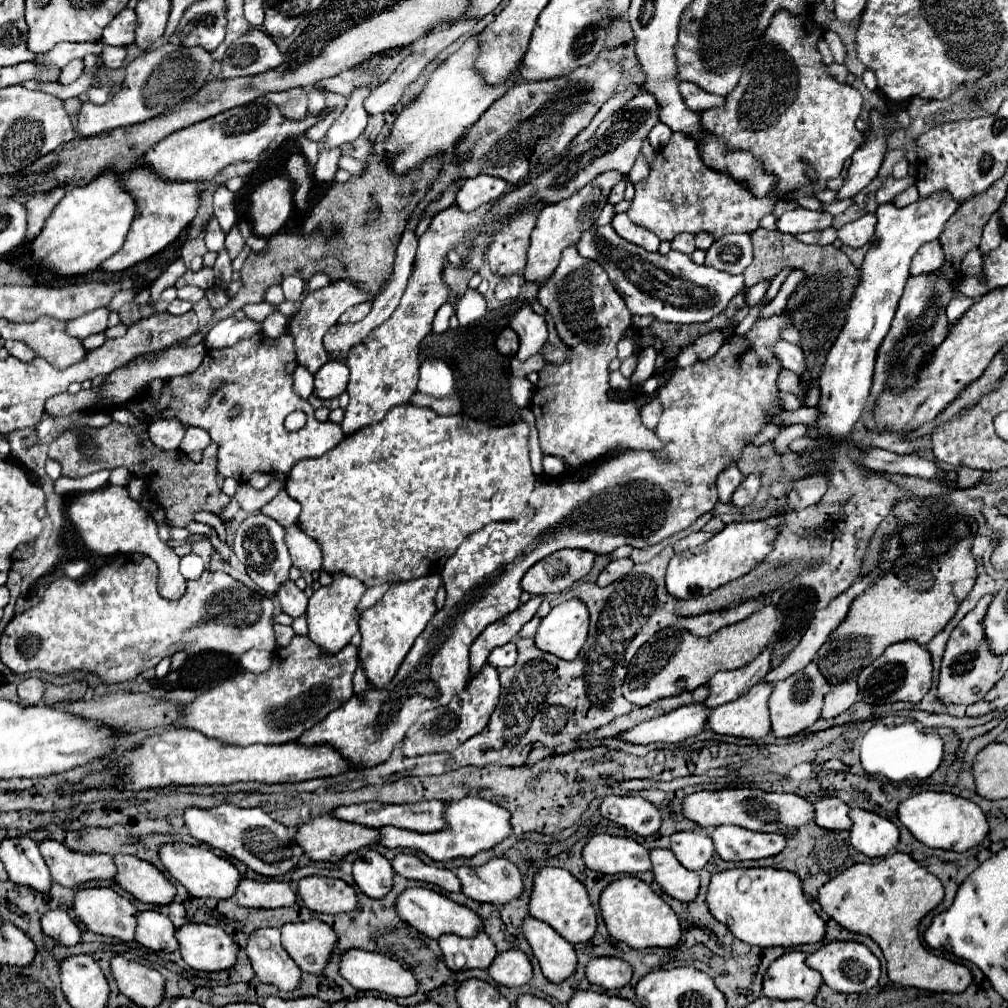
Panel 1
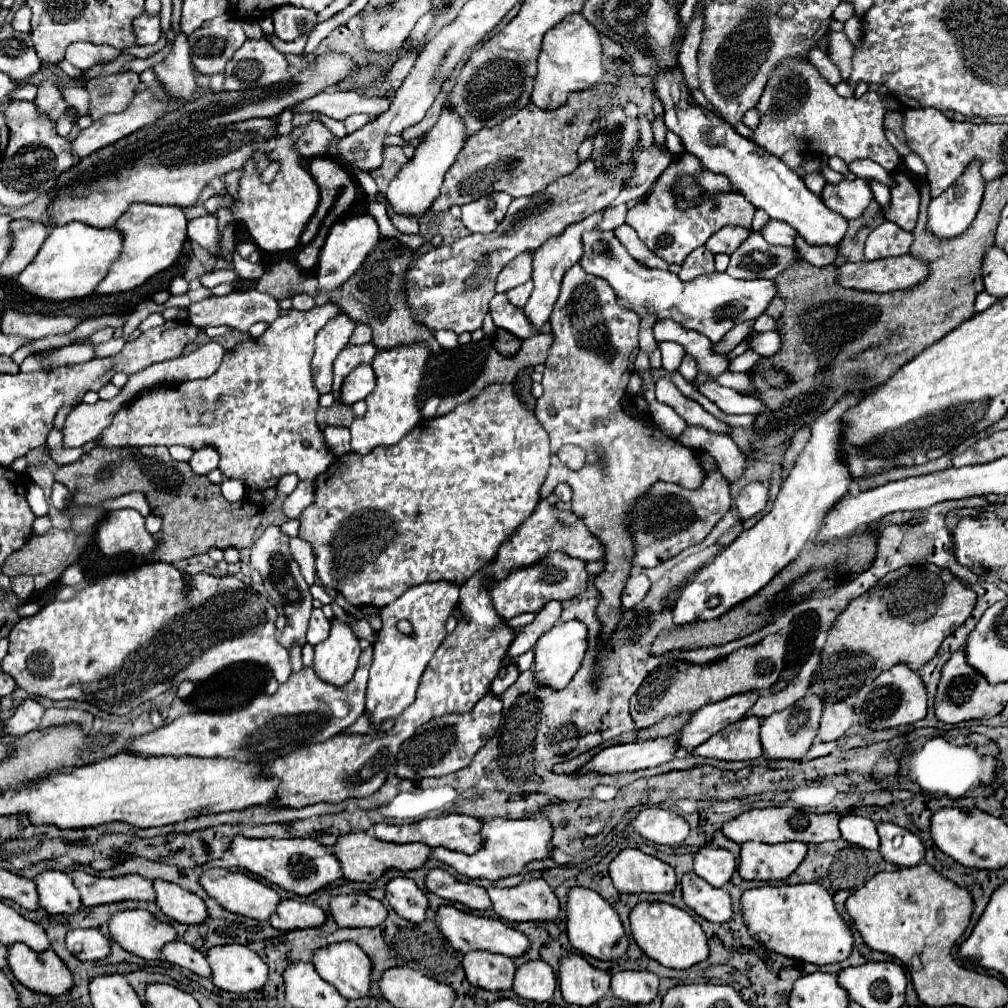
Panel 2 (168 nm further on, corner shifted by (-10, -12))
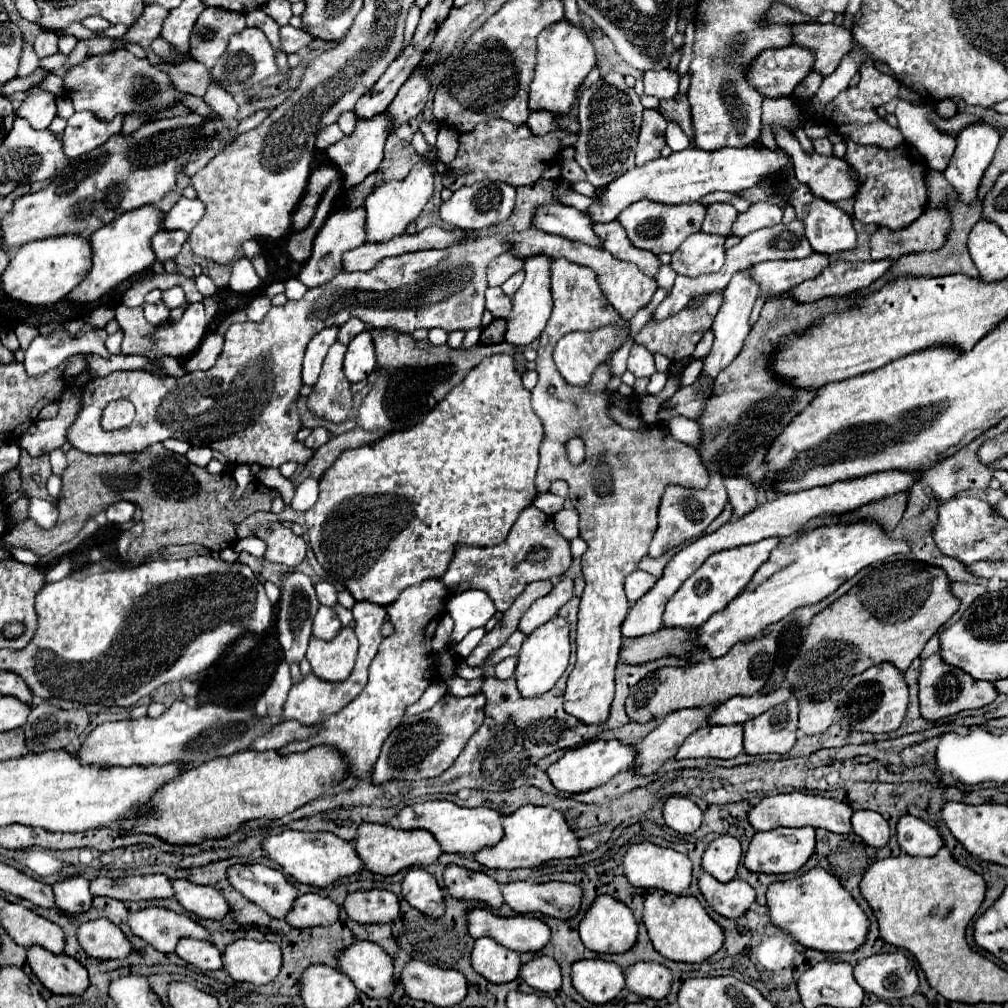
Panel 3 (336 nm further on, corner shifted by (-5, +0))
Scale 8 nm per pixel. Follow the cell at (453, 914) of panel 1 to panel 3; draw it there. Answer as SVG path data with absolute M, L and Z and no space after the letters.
M471 908L467 912L467 928L471 938L489 936L515 952L537 952L549 942L549 926L539 918L503 918L487 908Z

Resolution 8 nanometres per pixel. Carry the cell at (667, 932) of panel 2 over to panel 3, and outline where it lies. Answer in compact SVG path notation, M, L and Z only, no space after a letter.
M661 890L647 894L643 904L643 924L647 928L649 940L653 942L653 948L661 956L677 962L703 962L715 954L723 942L723 930L711 920L705 906L687 894L675 896Z

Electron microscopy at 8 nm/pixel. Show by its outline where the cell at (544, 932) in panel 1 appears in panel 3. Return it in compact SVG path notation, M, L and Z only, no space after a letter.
M577 960L571 964L573 988L593 1004L611 1002L625 986L623 970L605 960Z

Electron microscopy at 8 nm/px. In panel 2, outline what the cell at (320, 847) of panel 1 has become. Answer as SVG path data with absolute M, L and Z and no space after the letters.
M352 832L340 836L340 840L334 846L334 854L342 864L344 878L354 882L376 882L386 870L416 870L422 868L428 862L432 848L428 844L392 844L378 840L376 836L368 832Z

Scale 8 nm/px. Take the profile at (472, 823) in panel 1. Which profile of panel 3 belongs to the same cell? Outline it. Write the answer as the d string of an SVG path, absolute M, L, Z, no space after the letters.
M521 806L517 812L503 816L503 840L491 848L483 848L471 856L485 868L533 868L553 858L569 858L579 856L577 836L567 826L563 814L555 808L547 806Z

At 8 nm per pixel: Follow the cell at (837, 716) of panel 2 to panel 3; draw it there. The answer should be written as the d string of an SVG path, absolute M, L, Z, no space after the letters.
M801 700L799 730L805 734L823 734L837 720L837 704L833 700Z

